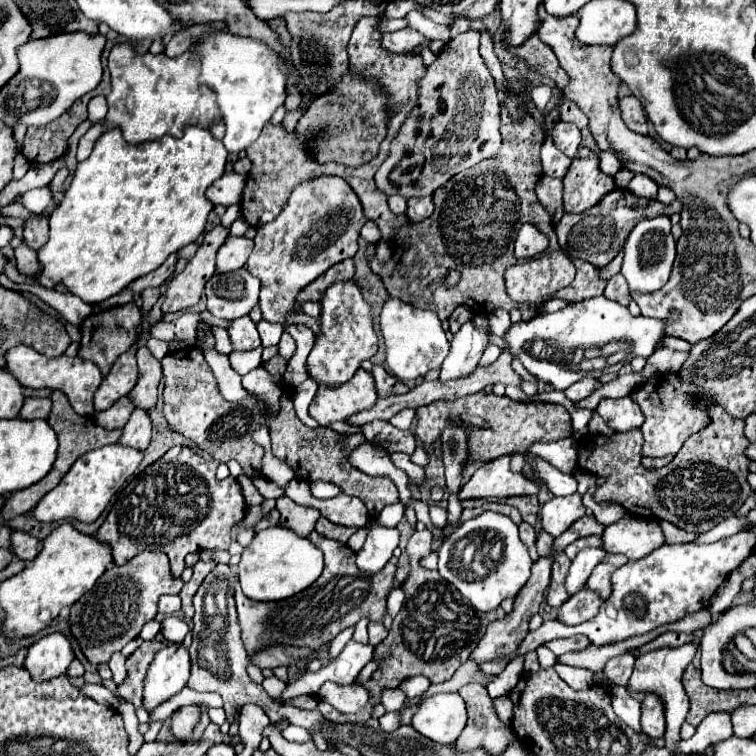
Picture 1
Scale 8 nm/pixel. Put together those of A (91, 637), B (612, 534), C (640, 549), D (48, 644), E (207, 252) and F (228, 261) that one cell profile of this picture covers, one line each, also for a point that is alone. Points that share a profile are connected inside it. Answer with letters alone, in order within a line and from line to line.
A
B C
D
E
F

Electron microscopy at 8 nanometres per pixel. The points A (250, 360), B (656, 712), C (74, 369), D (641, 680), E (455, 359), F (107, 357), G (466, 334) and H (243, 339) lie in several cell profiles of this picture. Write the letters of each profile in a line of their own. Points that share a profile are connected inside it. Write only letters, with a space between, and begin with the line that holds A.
A
B
C
D
E G
F
H

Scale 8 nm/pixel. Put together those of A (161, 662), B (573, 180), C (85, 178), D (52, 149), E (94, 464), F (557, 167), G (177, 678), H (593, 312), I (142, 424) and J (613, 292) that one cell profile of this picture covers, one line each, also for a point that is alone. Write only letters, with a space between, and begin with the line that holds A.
A G
B
C
D
E
F
H
I
J

